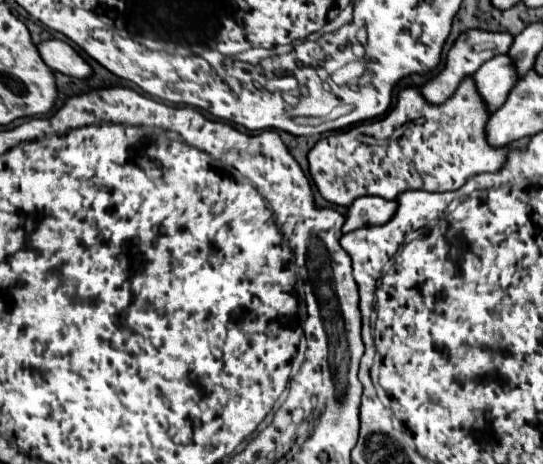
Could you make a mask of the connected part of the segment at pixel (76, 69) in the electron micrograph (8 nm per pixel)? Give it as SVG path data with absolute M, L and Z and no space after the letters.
M44 40L38 44L38 54L48 68L74 78L88 78L90 66L62 40Z

